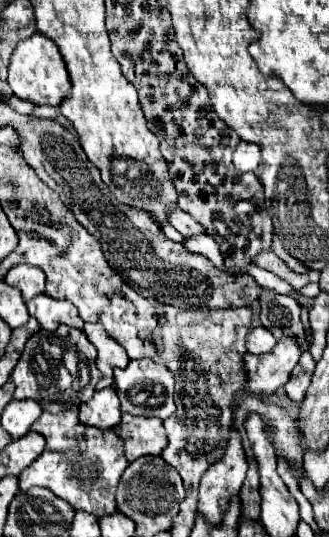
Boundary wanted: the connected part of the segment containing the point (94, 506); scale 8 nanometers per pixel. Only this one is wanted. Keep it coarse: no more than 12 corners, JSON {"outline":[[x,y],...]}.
{"outline":[[86,428],[98,454],[44,454],[20,474],[96,518],[116,512],[128,466],[112,428]]}

